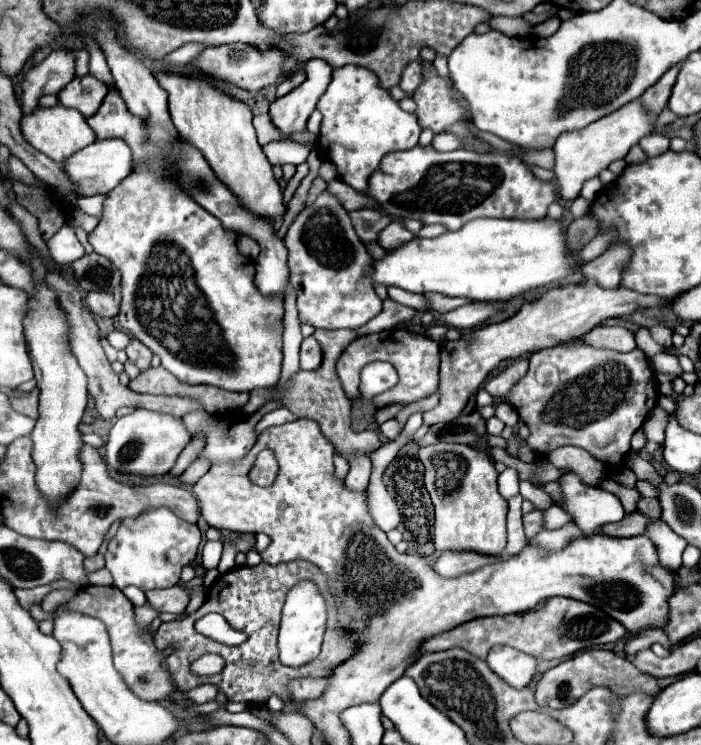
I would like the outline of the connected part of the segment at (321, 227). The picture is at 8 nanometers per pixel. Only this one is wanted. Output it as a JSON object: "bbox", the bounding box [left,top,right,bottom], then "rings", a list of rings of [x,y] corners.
{"bbox":[283,192,381,328],"rings":[[[321,192],[313,204],[305,206],[289,226],[283,244],[289,250],[291,286],[297,292],[301,324],[359,328],[381,312],[381,298],[375,294],[371,280],[367,280],[367,268],[371,268],[373,258],[357,238],[349,212],[337,196]]]}

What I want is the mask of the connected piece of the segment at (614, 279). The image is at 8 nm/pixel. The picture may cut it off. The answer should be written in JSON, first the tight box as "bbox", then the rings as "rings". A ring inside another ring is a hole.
{"bbox":[581,242,631,288],"rings":[[[617,242],[611,248],[607,248],[607,252],[599,258],[587,262],[581,268],[581,272],[585,278],[593,278],[599,286],[603,284],[603,288],[617,288],[621,284],[627,260],[631,260],[631,246]]]}

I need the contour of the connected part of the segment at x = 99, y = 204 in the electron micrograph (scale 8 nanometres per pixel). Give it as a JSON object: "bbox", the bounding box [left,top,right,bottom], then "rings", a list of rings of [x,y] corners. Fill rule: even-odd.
{"bbox":[77,196,105,218],"rings":[[[79,196],[77,198],[77,206],[83,212],[87,212],[87,214],[91,214],[95,218],[101,218],[101,214],[103,214],[103,202],[105,202],[105,196],[93,196],[93,198]]]}

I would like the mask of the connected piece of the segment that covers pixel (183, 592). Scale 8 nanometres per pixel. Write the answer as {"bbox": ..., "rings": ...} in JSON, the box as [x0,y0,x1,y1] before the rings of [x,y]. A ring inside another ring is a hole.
{"bbox":[147,586,189,614],"rings":[[[171,586],[163,590],[149,590],[147,592],[147,602],[157,610],[157,612],[173,612],[173,614],[183,614],[185,606],[189,604],[189,592],[185,586]]]}

